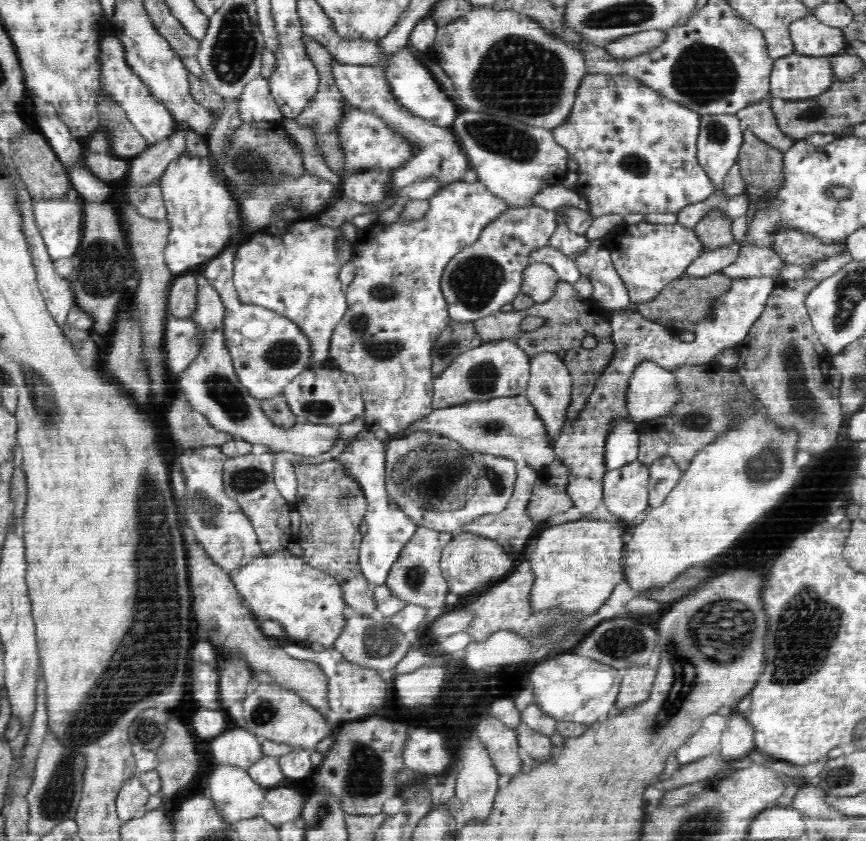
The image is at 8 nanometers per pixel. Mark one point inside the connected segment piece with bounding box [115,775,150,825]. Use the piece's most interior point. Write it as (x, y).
(131, 799)

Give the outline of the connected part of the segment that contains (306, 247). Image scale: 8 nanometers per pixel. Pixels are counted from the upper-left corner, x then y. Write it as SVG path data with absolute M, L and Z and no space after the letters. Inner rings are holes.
M313 218L300 220L282 236L254 236L234 255L233 285L240 300L274 310L296 323L312 345L309 368L327 365L331 361L332 333L343 319L348 304L339 272L353 257L350 244L343 236L341 226L322 226ZM338 240L340 246L335 244Z

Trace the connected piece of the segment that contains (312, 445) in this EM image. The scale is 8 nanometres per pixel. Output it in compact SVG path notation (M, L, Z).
M197 275L197 294L196 294L196 310L189 316L189 320L196 323L196 328L200 329L200 354L192 360L192 364L180 373L180 378L177 378L180 384L176 384L178 388L186 390L182 392L188 402L192 404L192 409L200 412L208 419L208 423L218 430L229 432L234 438L242 439L250 442L250 444L262 444L268 448L268 451L284 452L291 456L314 457L328 452L334 444L338 444L339 427L326 426L324 424L312 424L310 422L295 423L290 428L282 428L276 426L272 420L263 412L261 406L258 405L258 399L253 398L249 391L242 386L240 379L233 367L231 355L227 351L226 338L224 338L223 318L225 308L223 299L220 298L215 287L207 281L204 275Z

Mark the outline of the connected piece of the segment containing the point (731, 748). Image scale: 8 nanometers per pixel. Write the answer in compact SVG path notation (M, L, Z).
M733 711L721 736L718 751L728 761L750 756L754 750L754 729L743 714Z

